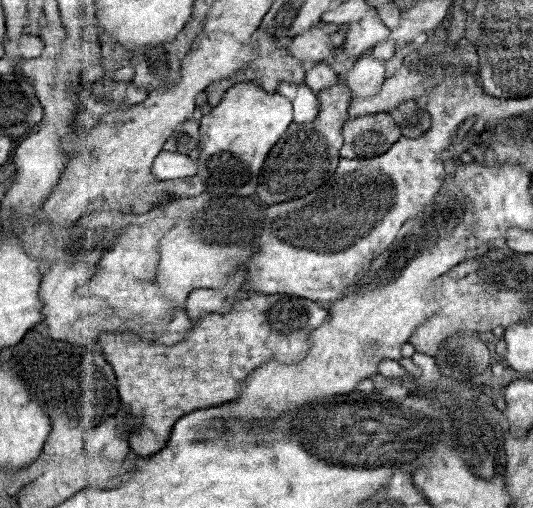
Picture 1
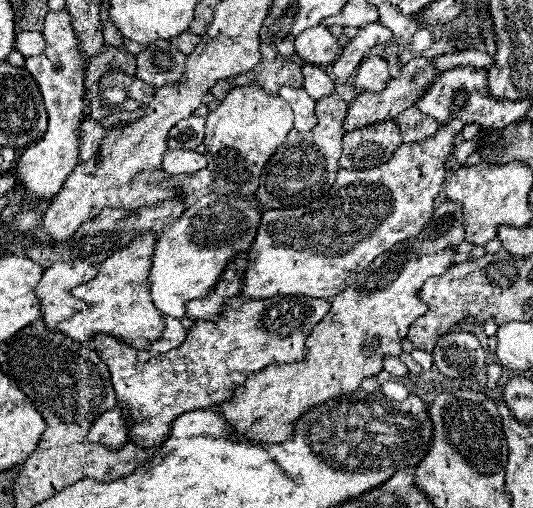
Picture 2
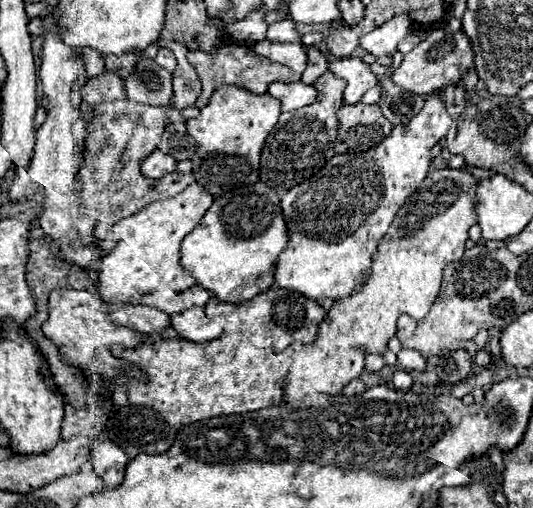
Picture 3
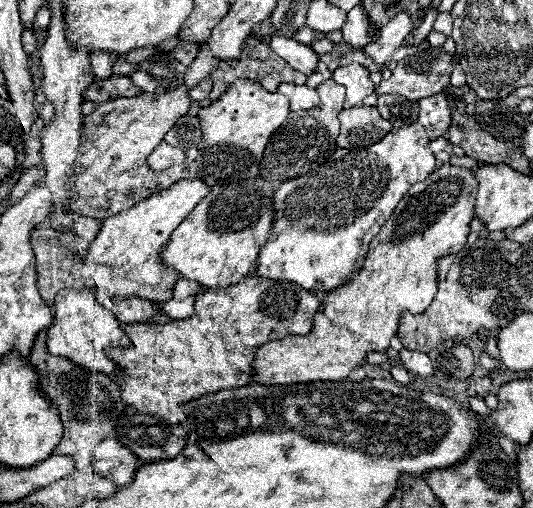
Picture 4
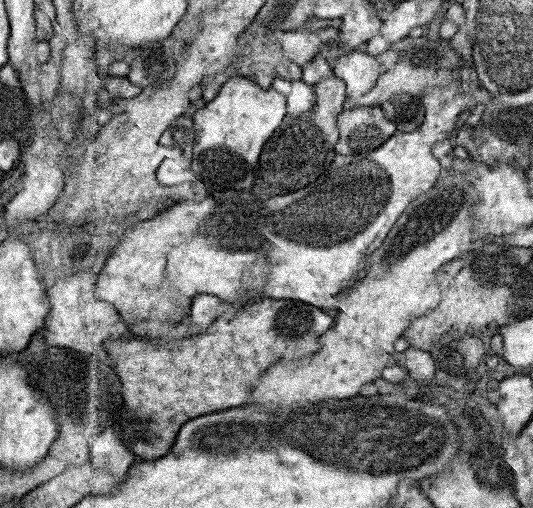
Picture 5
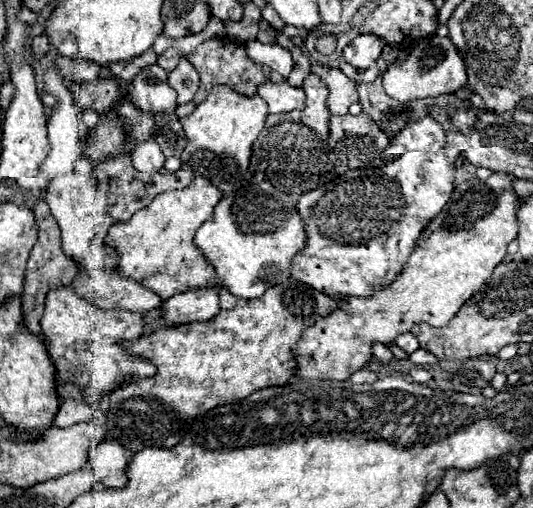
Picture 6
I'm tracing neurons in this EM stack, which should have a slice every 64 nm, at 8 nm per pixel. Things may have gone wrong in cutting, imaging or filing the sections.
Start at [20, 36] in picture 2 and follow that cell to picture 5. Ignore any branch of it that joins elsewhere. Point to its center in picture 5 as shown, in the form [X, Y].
[41, 49]

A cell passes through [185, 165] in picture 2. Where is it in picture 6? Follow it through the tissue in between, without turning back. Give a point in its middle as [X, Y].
[148, 158]

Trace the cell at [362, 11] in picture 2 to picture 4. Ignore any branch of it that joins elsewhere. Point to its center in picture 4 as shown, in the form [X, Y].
[322, 17]

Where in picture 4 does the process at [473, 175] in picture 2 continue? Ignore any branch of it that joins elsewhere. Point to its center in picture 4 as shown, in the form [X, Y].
[507, 199]

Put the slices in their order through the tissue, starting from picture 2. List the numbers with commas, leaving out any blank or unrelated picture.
2, 1, 5, 4, 3, 6

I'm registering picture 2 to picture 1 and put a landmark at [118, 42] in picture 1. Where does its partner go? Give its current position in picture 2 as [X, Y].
[123, 42]

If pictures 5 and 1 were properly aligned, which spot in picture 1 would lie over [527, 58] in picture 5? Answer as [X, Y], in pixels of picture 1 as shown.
[532, 64]

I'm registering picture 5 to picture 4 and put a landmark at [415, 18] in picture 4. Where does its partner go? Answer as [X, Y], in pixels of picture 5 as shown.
[423, 7]

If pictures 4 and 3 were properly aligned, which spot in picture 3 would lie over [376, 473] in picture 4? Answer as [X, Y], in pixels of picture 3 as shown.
[389, 498]

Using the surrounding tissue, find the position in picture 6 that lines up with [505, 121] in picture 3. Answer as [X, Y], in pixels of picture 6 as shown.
[507, 134]

